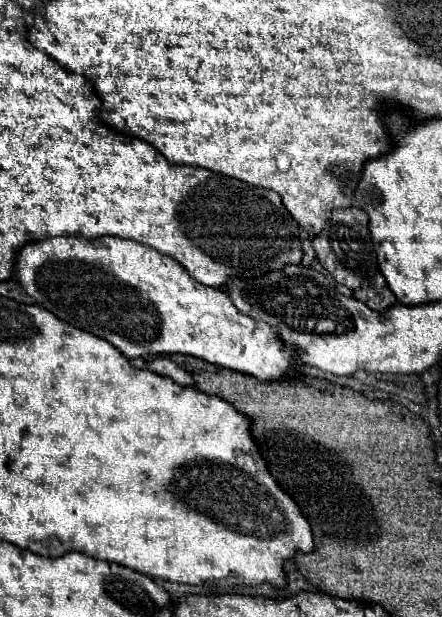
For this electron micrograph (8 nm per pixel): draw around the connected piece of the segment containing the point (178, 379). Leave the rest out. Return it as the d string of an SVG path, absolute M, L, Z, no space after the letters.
M168 358L150 360L150 362L146 362L146 368L152 370L152 372L156 372L156 374L160 374L160 376L172 378L172 380L174 380L176 384L180 384L180 386L192 386L192 384L194 384L192 378L190 378L190 374L184 372L180 366L176 366L176 364L174 364L172 360L168 360Z

